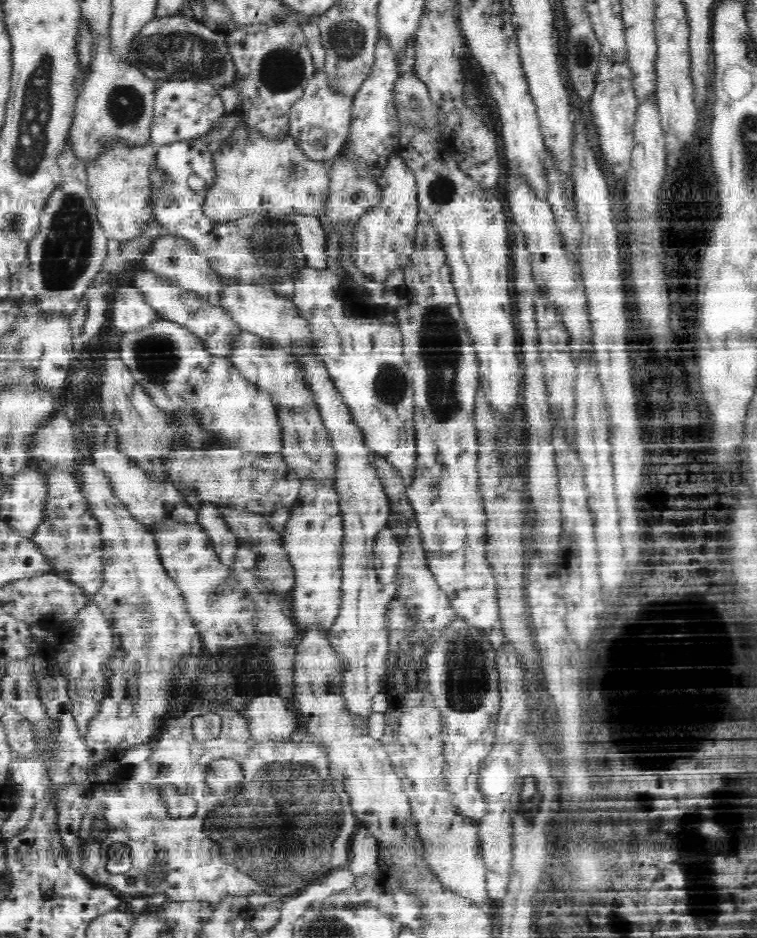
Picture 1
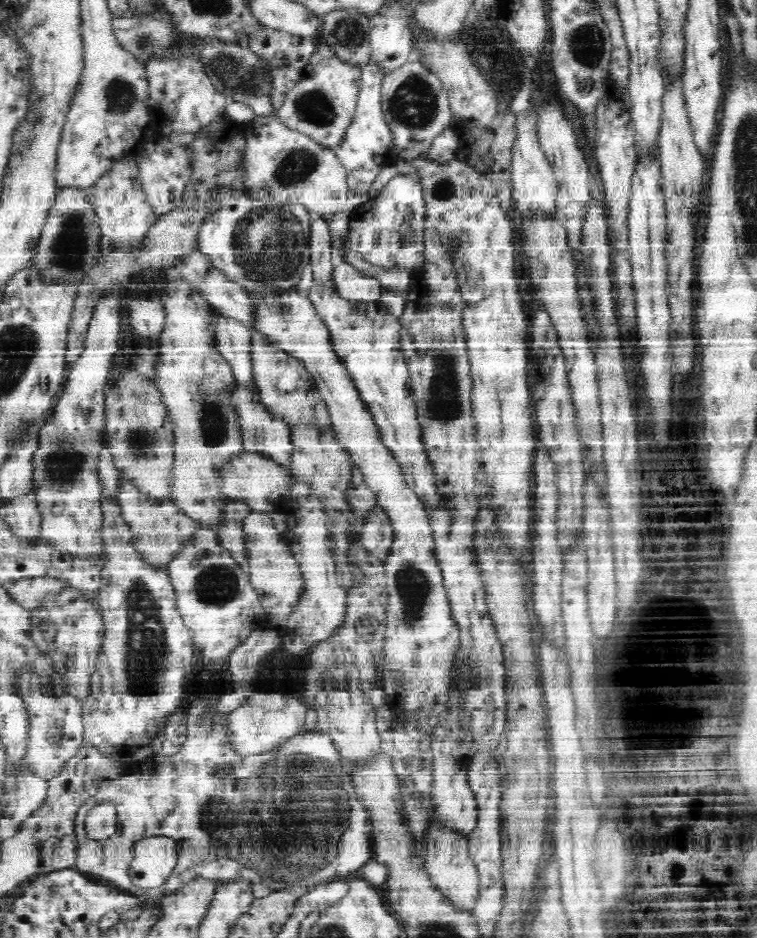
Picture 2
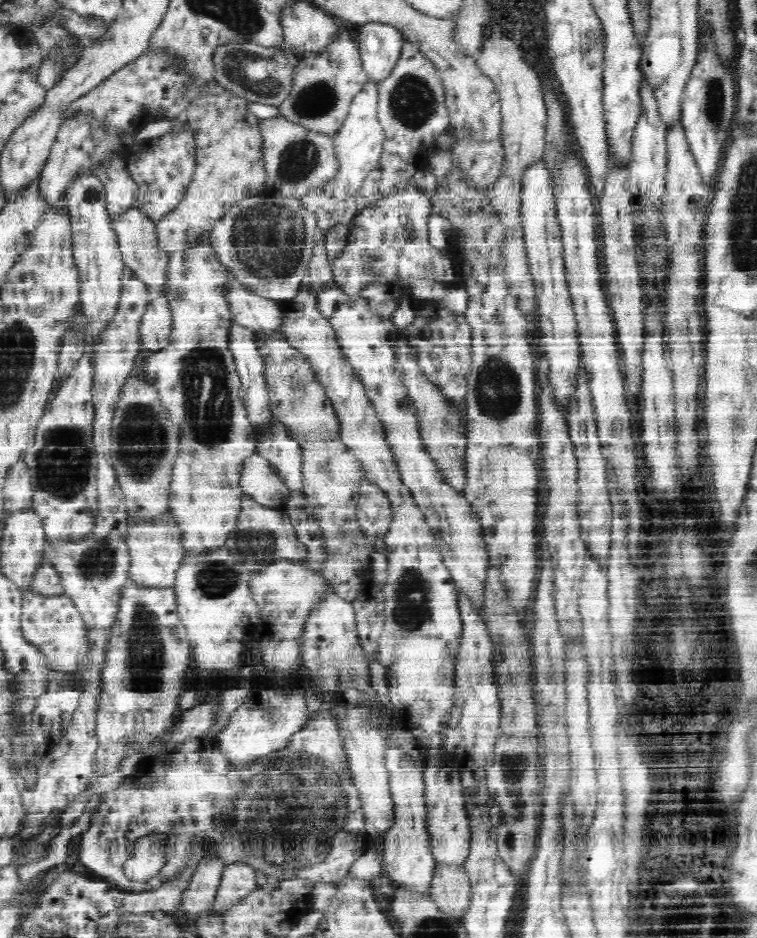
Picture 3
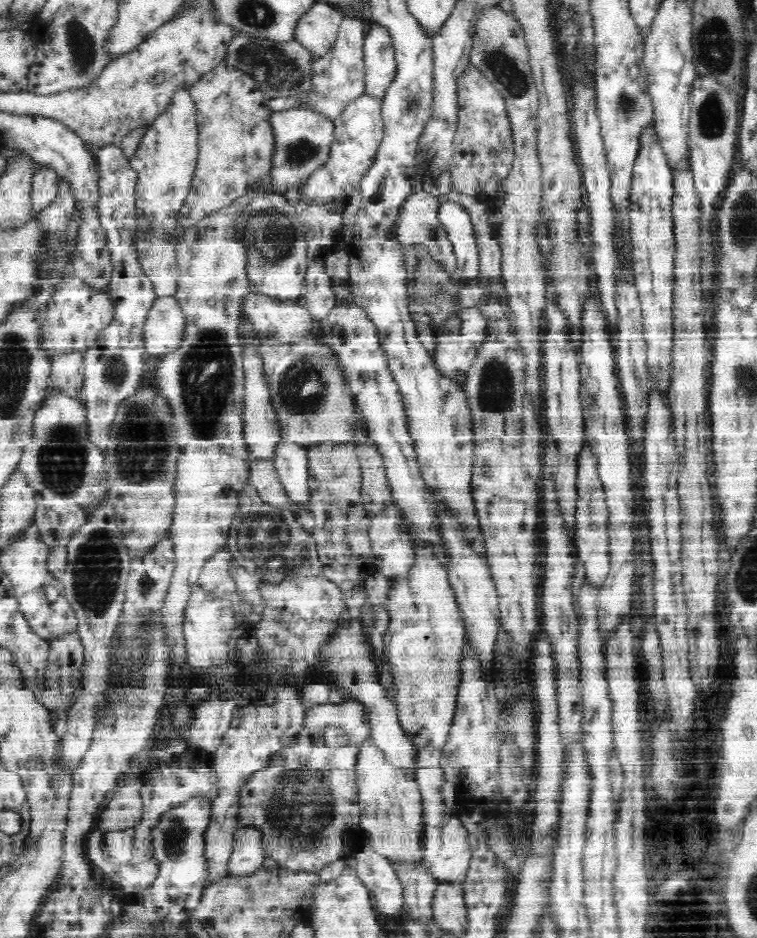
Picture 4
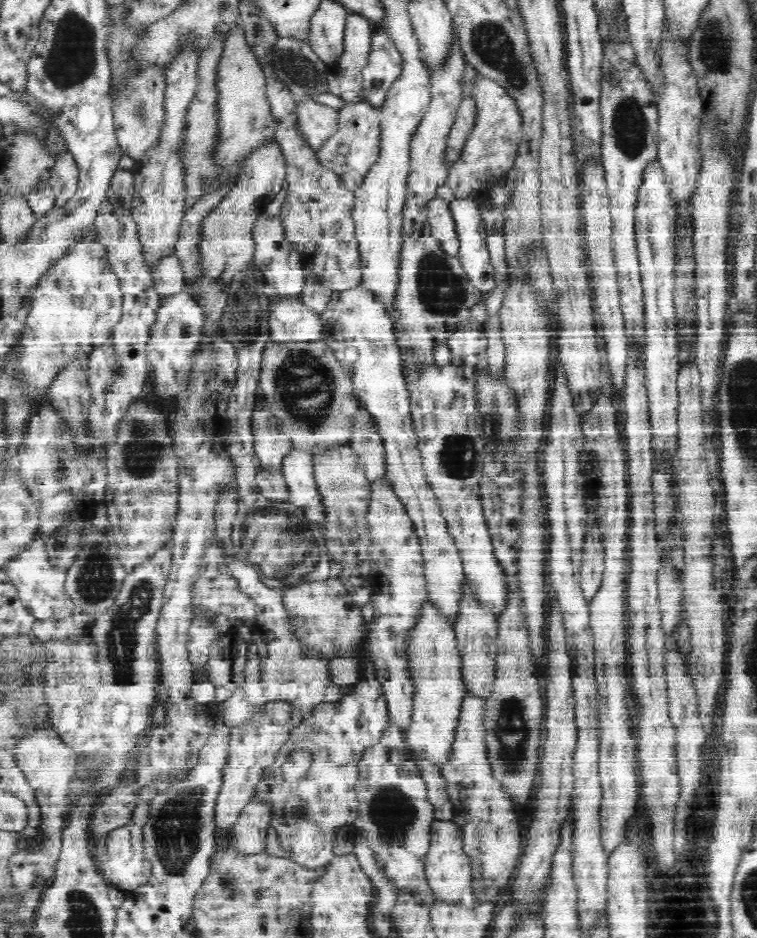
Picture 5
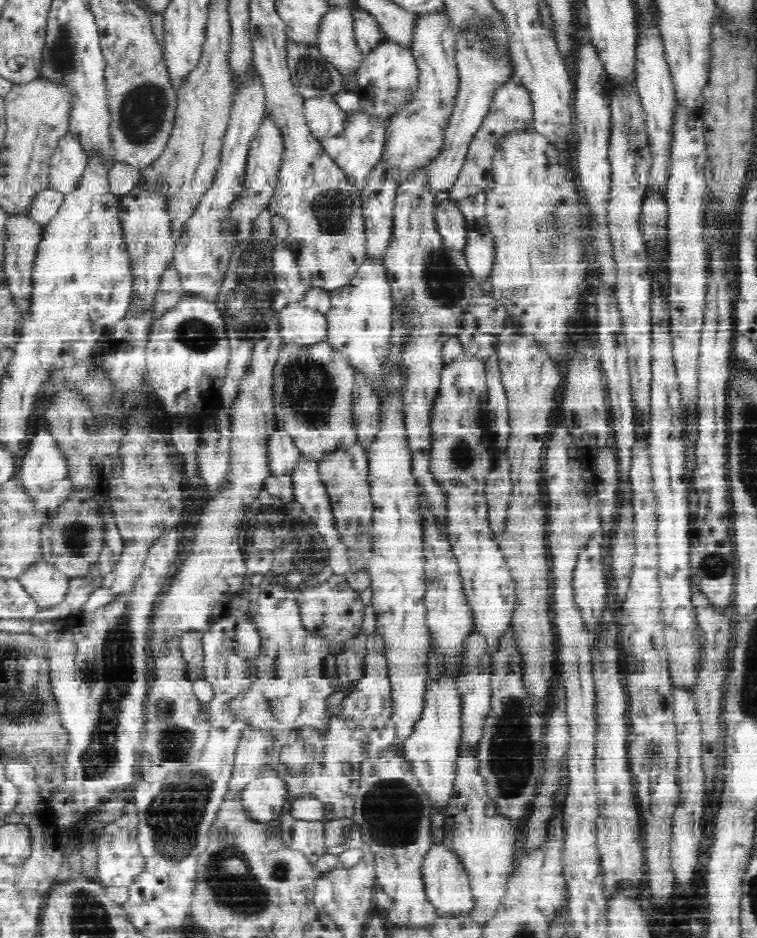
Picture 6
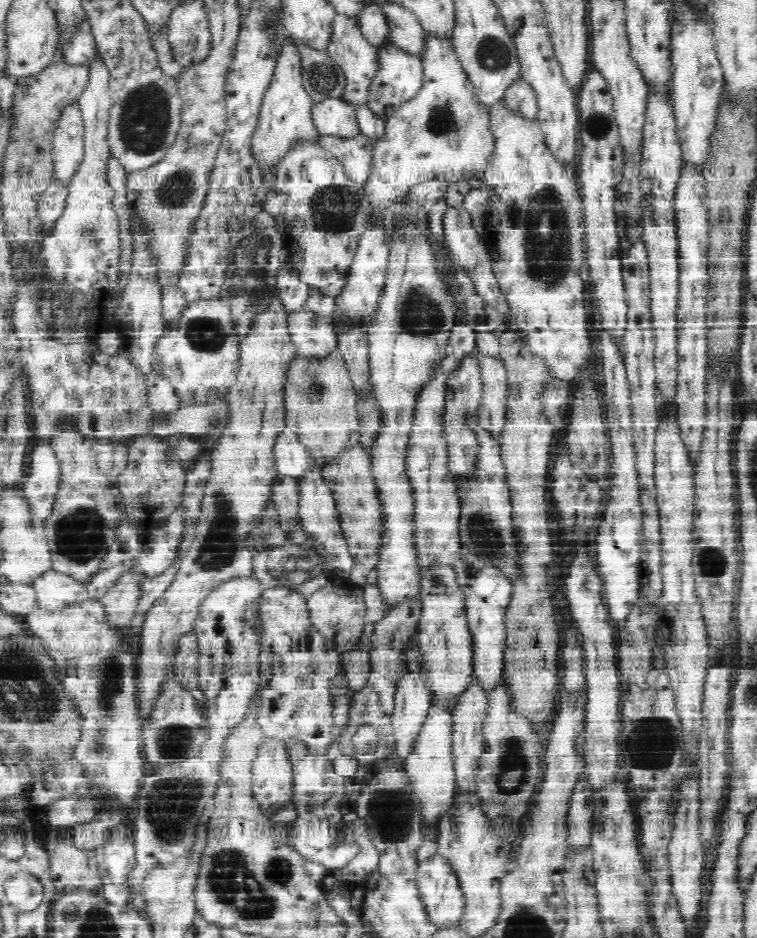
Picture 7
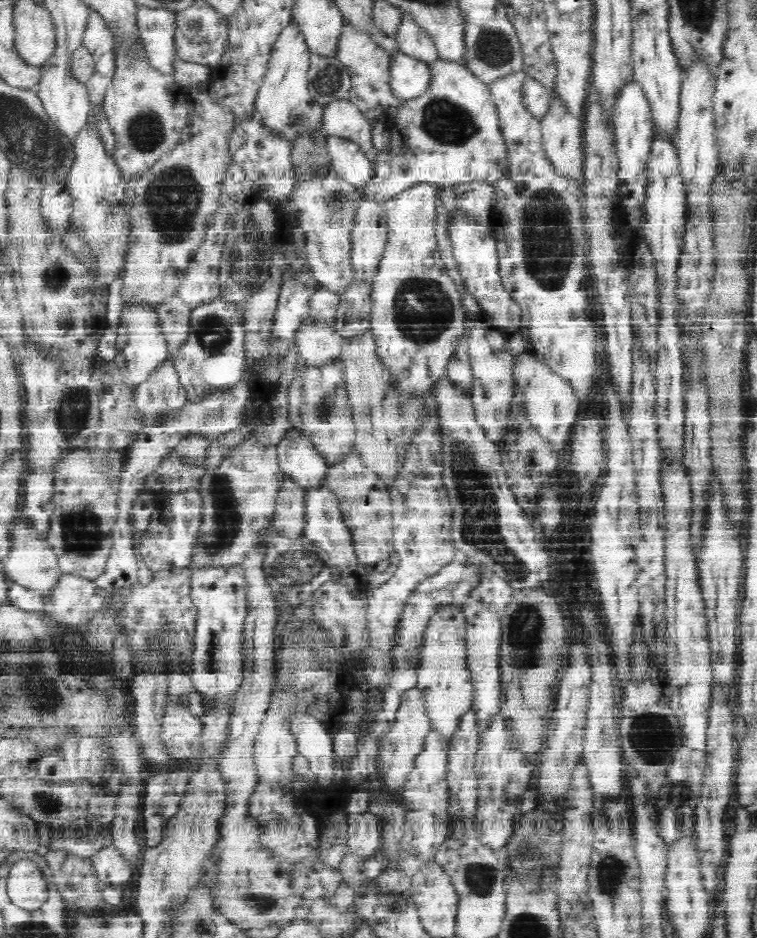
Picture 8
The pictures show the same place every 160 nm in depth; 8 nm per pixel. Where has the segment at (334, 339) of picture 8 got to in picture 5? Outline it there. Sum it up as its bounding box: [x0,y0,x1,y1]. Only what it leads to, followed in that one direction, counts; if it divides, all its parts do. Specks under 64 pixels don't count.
[270,297,322,344]

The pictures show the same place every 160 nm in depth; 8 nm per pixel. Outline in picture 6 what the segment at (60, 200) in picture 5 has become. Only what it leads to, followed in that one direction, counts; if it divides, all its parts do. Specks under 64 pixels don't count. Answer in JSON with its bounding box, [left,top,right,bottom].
[50,130,88,194]

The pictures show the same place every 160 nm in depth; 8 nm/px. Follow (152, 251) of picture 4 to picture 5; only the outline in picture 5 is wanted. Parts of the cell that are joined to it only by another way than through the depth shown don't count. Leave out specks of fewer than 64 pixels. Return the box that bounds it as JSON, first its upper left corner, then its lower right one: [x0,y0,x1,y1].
[152,254,186,304]

